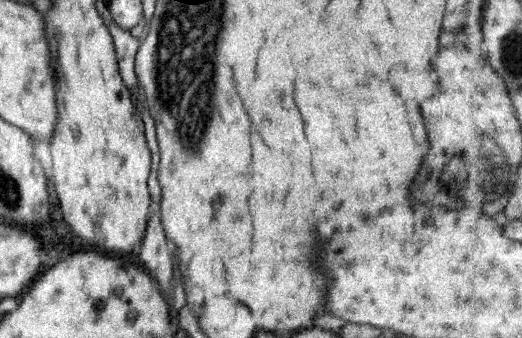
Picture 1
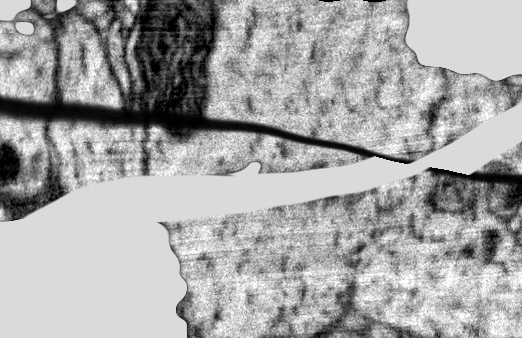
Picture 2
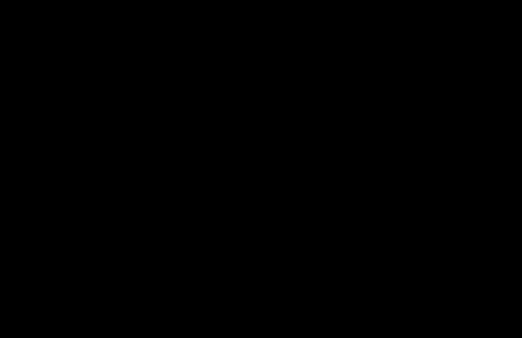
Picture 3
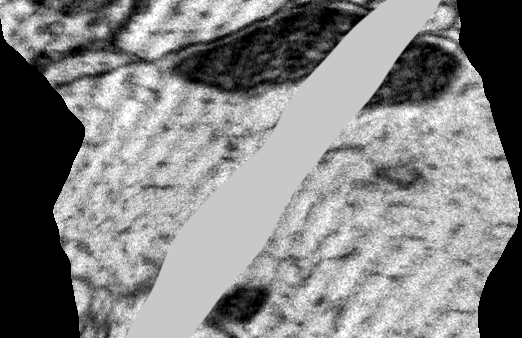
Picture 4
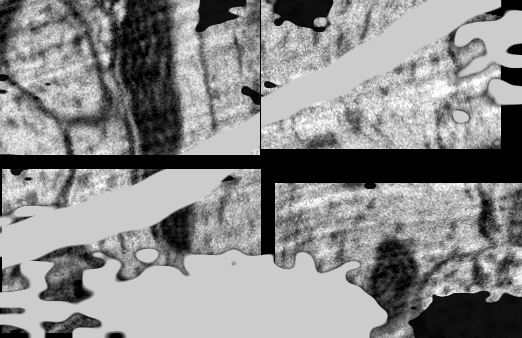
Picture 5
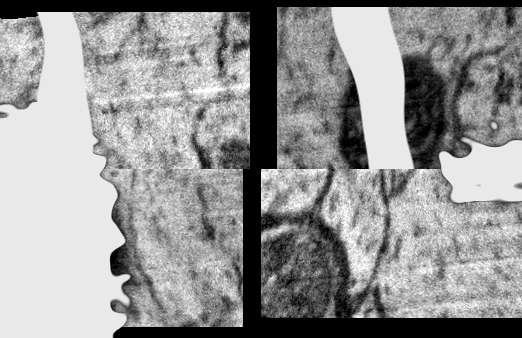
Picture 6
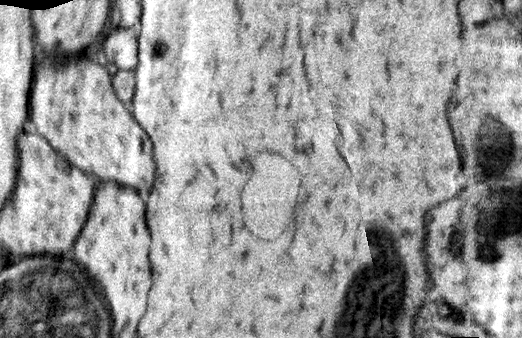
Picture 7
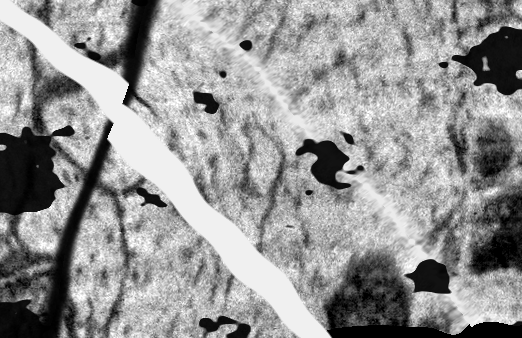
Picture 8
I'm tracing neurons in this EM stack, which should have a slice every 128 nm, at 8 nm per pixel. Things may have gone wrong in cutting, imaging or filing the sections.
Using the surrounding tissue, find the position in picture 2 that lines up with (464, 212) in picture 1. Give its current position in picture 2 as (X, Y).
(471, 220)

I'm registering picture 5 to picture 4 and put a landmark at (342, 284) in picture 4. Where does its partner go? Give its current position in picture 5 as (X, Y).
(359, 115)

